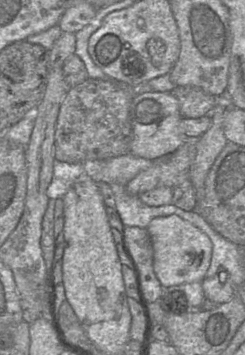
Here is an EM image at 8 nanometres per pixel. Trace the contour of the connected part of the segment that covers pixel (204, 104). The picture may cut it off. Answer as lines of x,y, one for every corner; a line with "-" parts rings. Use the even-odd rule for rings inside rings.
177,86
170,92
177,98
182,118
200,118
210,115
220,98
193,86

